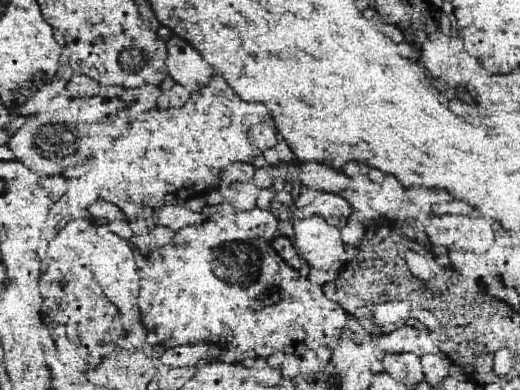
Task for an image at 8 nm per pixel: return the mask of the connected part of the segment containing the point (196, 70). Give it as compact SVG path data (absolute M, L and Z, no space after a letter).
M177 35L169 37L167 51L171 51L173 59L169 73L173 81L183 85L187 91L197 91L211 81L209 63L205 61L203 53L199 53L199 49L195 49L187 39Z

